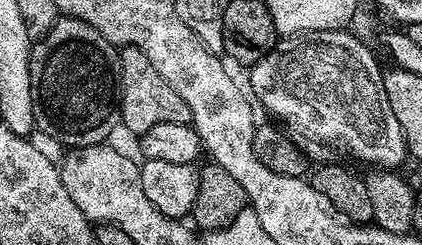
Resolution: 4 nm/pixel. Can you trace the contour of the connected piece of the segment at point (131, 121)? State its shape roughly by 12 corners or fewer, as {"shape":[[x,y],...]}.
{"shape":[[119,52],[120,124],[141,138],[191,123],[148,54]]}

